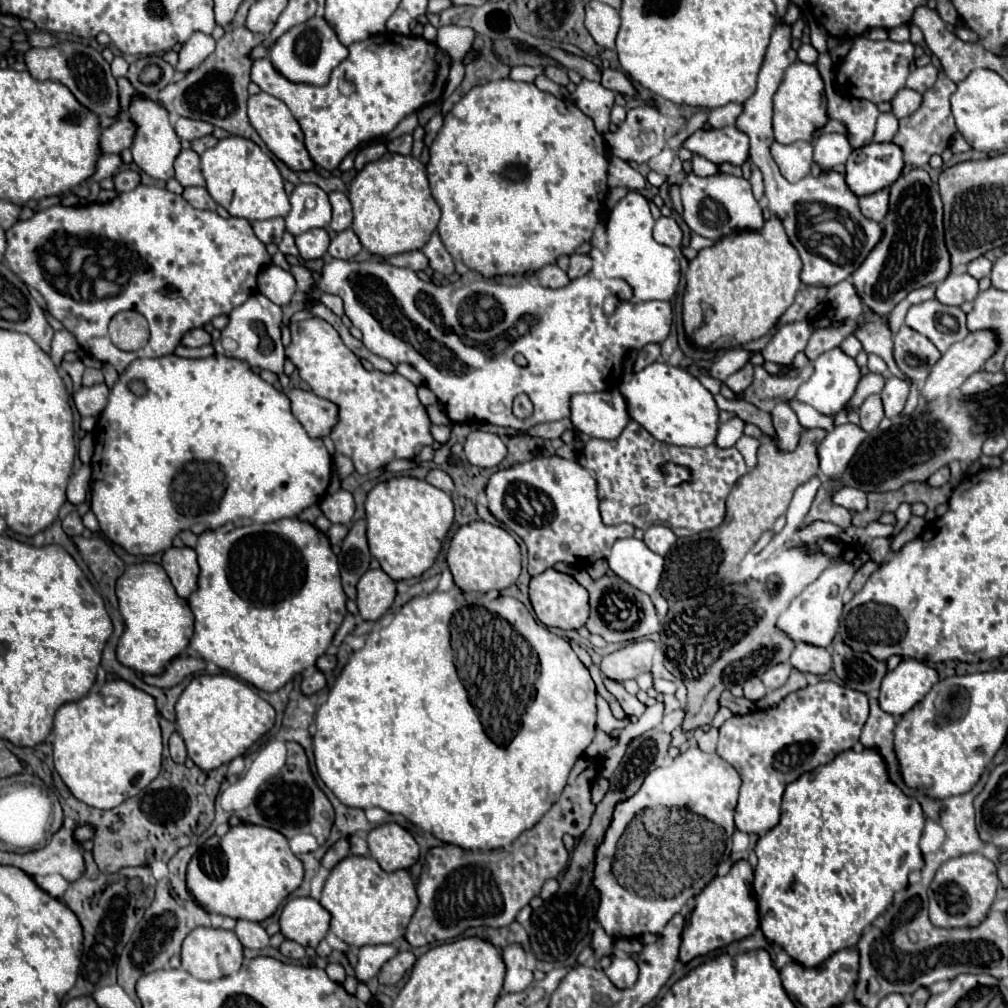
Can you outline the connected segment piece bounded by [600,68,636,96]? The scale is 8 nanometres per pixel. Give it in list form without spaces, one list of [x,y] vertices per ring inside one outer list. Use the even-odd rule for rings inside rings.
[[[606,68],[602,70],[602,82],[600,82],[604,88],[612,90],[612,92],[620,92],[620,94],[626,94],[626,96],[634,96],[634,88],[630,84],[630,80],[618,72],[618,70],[612,70],[612,68]]]

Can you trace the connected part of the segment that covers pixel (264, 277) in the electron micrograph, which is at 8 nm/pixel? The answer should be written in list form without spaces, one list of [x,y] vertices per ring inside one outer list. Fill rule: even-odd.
[[[268,266],[258,276],[258,290],[266,298],[270,298],[274,304],[284,306],[292,300],[294,292],[296,292],[296,280],[290,272],[282,270],[278,266]]]

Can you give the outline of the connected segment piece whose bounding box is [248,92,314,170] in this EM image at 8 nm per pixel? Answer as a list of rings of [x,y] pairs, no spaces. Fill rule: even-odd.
[[[258,92],[258,94],[250,96],[248,98],[248,118],[250,118],[250,124],[254,126],[254,130],[260,134],[260,138],[268,146],[268,150],[276,158],[280,158],[288,168],[292,168],[292,170],[312,170],[314,168],[314,162],[308,156],[306,146],[304,146],[304,134],[282,100],[274,98],[266,92]]]

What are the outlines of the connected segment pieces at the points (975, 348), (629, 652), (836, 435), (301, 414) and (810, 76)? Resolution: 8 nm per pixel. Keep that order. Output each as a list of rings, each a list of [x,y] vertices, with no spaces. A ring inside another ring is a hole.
[[[986,330],[970,332],[964,340],[952,344],[952,346],[940,356],[940,360],[932,366],[932,370],[930,370],[928,378],[926,378],[920,394],[922,394],[928,402],[930,402],[930,400],[936,400],[936,398],[942,398],[942,396],[948,396],[952,390],[960,388],[968,376],[972,376],[974,372],[982,370],[984,362],[996,352],[996,346],[998,346],[998,342],[996,342],[996,336],[994,336],[992,332],[986,332]]]
[[[636,639],[628,646],[608,654],[602,660],[600,670],[604,672],[604,676],[618,680],[618,682],[636,678],[638,674],[648,672],[652,668],[652,658],[656,654],[656,648],[658,648],[658,644],[654,640]]]
[[[846,422],[842,426],[836,426],[818,444],[820,470],[828,478],[840,478],[866,436],[868,436],[868,432],[862,430],[858,424]]]
[[[300,388],[288,390],[288,398],[292,414],[298,418],[298,422],[306,428],[306,432],[312,438],[322,438],[330,434],[338,418],[338,408],[330,400],[324,400],[314,392]]]
[[[800,60],[792,62],[774,94],[774,140],[780,144],[792,144],[796,140],[810,142],[814,128],[820,128],[826,122],[826,94],[820,72],[814,64],[804,64]]]

